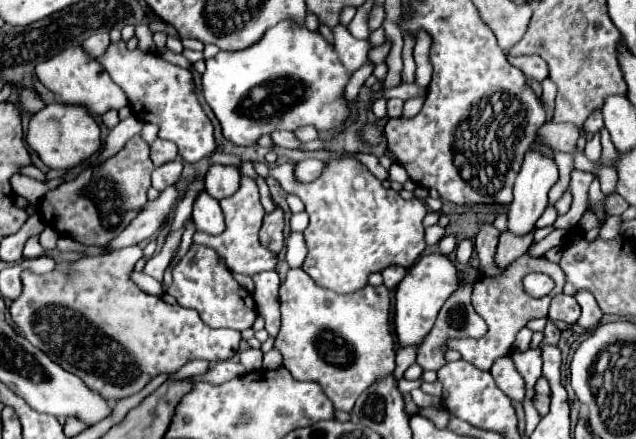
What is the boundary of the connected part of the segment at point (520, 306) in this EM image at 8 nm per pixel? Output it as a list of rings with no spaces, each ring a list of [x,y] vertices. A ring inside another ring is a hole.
[[[523,254],[521,258],[517,258],[515,262],[511,262],[505,270],[505,278],[501,278],[501,282],[483,282],[483,278],[479,278],[475,282],[475,288],[473,288],[473,308],[475,312],[487,322],[489,330],[483,338],[479,340],[471,340],[471,338],[461,338],[461,340],[451,340],[447,346],[451,350],[457,350],[463,360],[467,360],[469,364],[473,364],[475,368],[479,370],[489,370],[493,360],[505,356],[505,354],[511,354],[511,348],[513,348],[513,342],[515,342],[515,334],[531,320],[531,318],[539,318],[539,316],[547,316],[547,310],[549,310],[549,302],[555,294],[563,292],[563,284],[565,284],[565,272],[561,270],[559,264],[547,260],[545,256],[541,258],[533,258],[533,256],[527,256]],[[535,270],[545,270],[553,280],[555,280],[555,288],[551,294],[547,294],[545,298],[533,298],[529,296],[525,290],[523,290],[523,278],[529,274],[529,272],[535,272]]]

